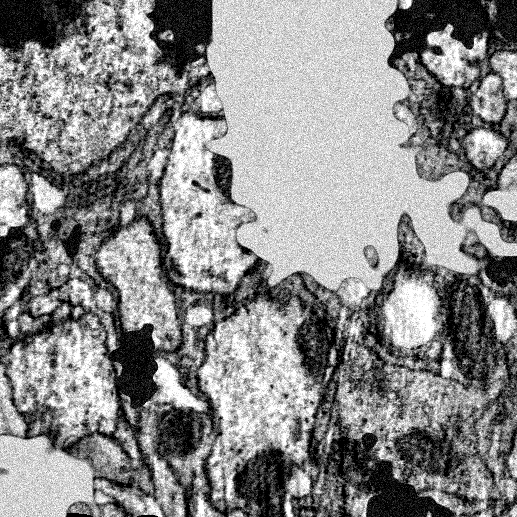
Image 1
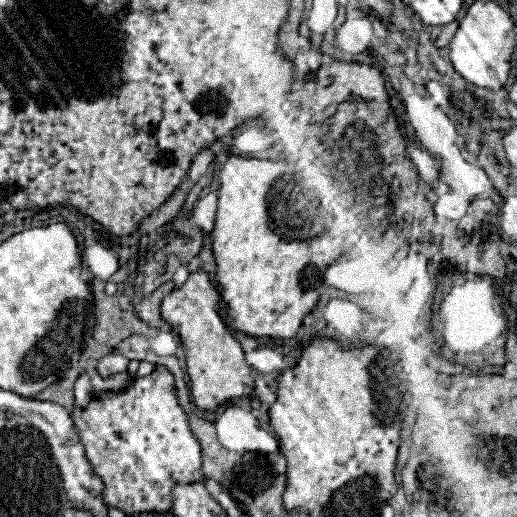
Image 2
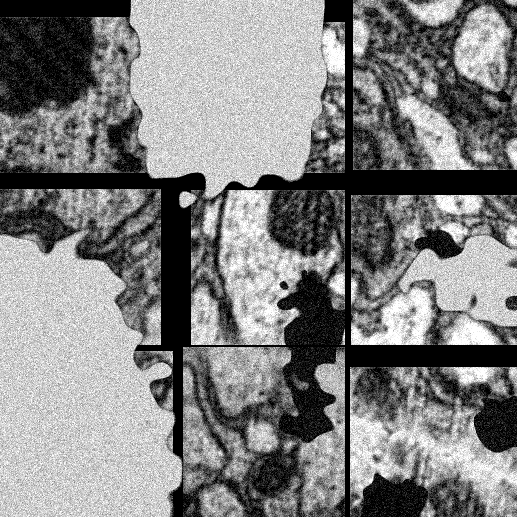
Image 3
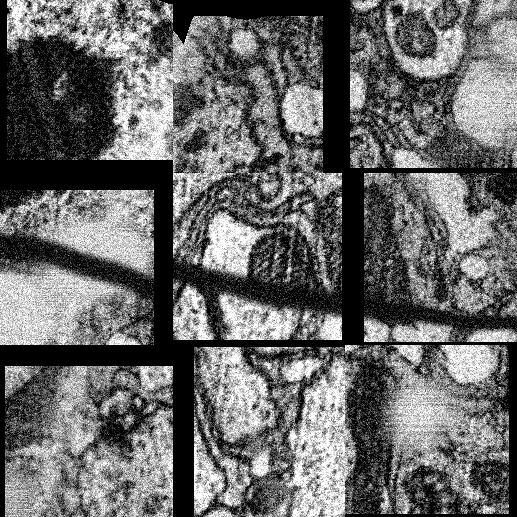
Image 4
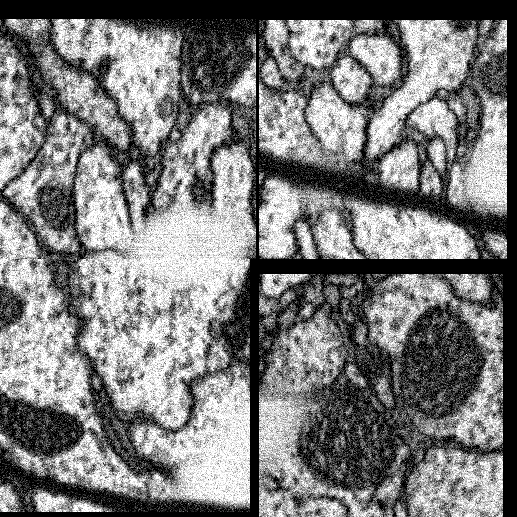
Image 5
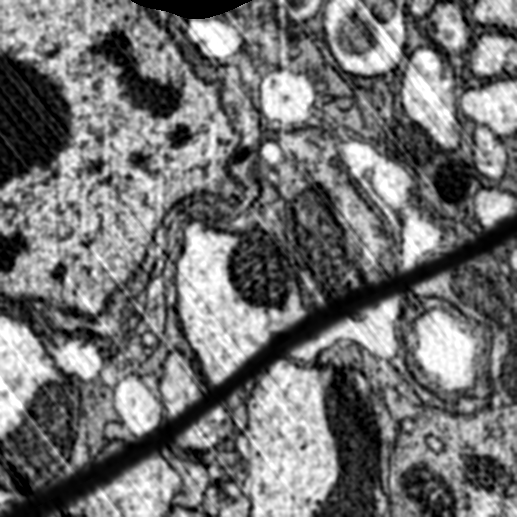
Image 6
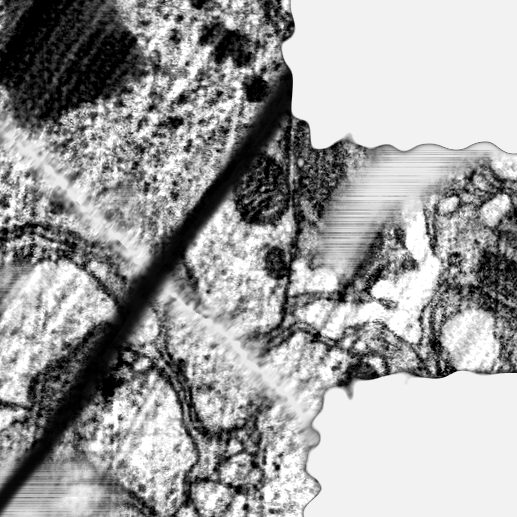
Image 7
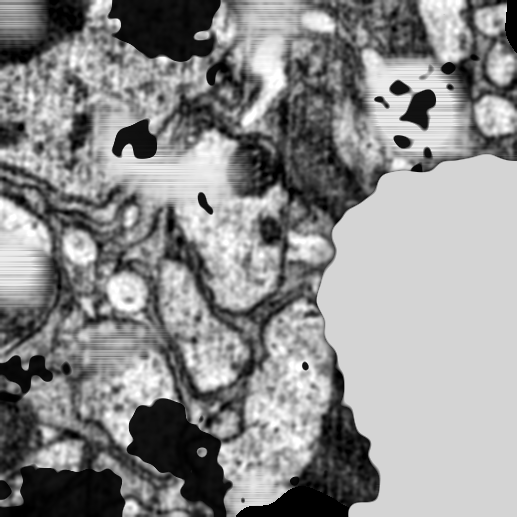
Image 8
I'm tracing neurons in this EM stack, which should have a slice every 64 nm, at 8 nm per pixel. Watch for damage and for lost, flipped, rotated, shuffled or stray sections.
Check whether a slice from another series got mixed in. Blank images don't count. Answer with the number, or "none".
5

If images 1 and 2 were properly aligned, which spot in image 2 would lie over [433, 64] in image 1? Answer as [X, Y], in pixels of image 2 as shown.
[464, 66]

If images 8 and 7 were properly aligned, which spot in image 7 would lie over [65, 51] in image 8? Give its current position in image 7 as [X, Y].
[118, 103]

